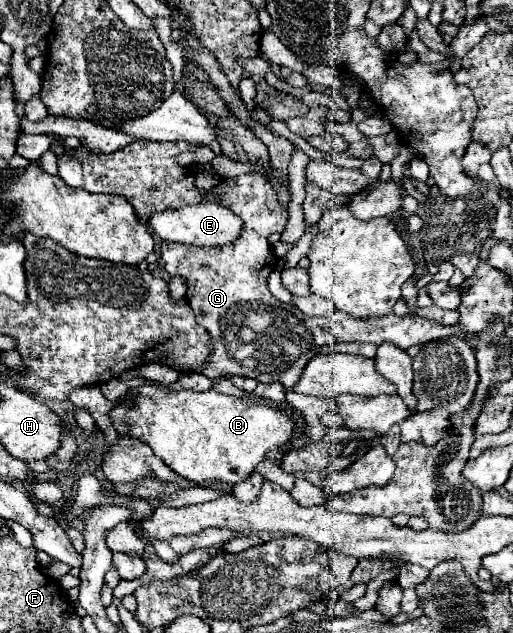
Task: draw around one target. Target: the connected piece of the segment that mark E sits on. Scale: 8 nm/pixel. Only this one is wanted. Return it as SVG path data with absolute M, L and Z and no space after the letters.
M202 202L196 206L184 206L184 208L174 208L174 210L164 210L156 212L148 224L152 226L154 234L158 234L164 240L180 242L180 244L196 244L196 246L222 246L230 244L232 240L238 238L242 230L242 220L224 208L222 204L212 204L212 202Z

